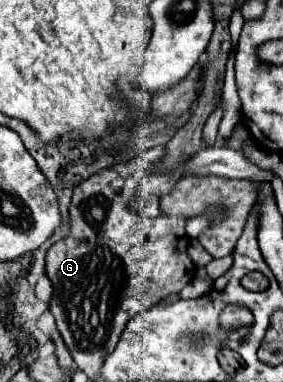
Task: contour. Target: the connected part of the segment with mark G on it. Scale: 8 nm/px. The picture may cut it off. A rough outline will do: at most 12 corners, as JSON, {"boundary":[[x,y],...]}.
{"boundary":[[143,156],[71,196],[45,256],[77,366],[193,278],[183,214],[131,210]]}

